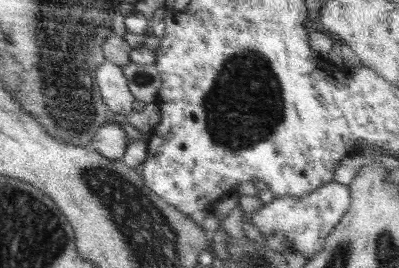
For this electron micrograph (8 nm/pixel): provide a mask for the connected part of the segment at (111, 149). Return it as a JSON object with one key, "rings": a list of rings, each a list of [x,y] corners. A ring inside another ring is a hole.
{"rings":[[[105,124],[96,131],[89,147],[106,158],[121,160],[130,140],[120,124]]]}

